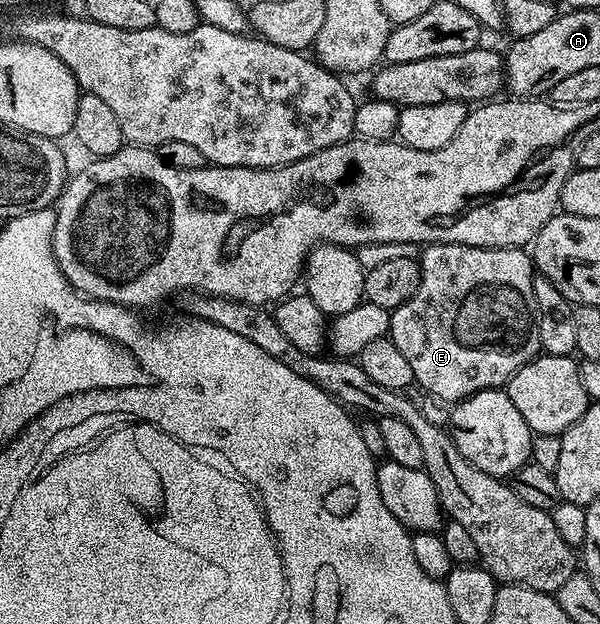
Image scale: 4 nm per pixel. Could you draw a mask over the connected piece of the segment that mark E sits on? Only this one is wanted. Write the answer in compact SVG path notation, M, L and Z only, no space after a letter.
M427 245L421 253L422 283L408 303L391 312L388 334L412 366L417 388L457 403L485 389L505 386L517 369L540 353L534 318L536 270L531 254L522 247L485 249L471 245Z

